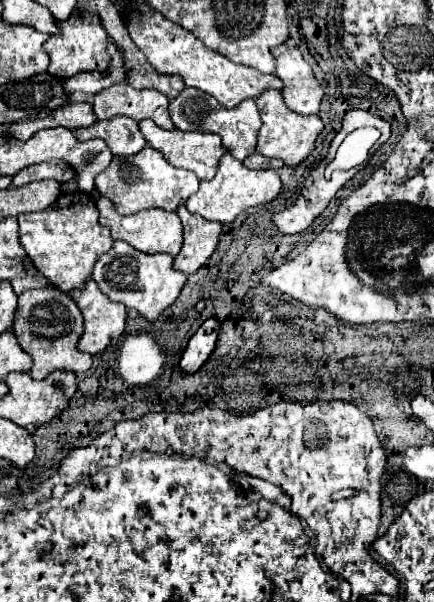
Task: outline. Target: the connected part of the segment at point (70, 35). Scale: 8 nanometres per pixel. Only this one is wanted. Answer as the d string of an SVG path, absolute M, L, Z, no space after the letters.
M75 10L69 20L59 22L61 34L59 36L49 36L45 42L45 52L51 56L49 64L49 74L61 76L61 78L71 78L77 72L89 72L89 70L107 70L111 56L107 54L107 32L101 26L101 20L97 14L91 14L87 10Z

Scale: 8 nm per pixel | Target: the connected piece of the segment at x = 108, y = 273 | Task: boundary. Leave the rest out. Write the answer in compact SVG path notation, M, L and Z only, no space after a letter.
M115 242L113 248L101 256L93 270L93 280L99 290L109 296L113 302L121 302L127 308L135 308L147 320L157 320L165 308L169 308L179 292L183 290L187 276L173 268L173 256L169 254L143 254L133 250L127 242Z

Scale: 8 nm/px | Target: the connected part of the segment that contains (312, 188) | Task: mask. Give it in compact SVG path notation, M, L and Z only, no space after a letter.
M317 166L311 172L309 182L305 182L299 200L291 208L273 214L273 222L279 228L279 232L297 234L297 232L307 230L313 224L313 220L335 198L337 190L343 188L343 184L345 184L343 178L327 180L323 176L323 170L325 170L325 166Z

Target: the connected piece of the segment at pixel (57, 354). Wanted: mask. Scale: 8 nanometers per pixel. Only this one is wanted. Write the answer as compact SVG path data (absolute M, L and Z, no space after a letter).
M53 284L41 290L27 290L19 296L13 332L21 348L25 348L25 352L33 356L33 380L43 380L49 372L55 370L85 374L93 364L93 358L89 354L79 352L77 348L77 342L83 334L83 314L75 300L69 294L55 288Z

